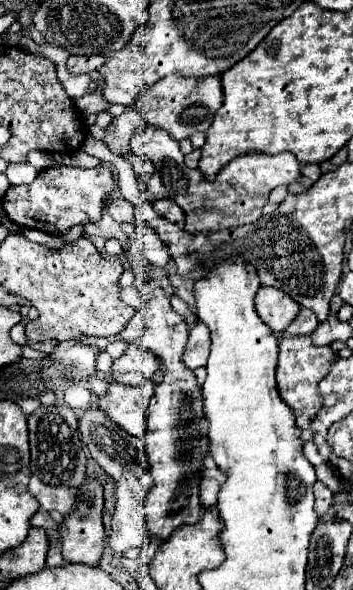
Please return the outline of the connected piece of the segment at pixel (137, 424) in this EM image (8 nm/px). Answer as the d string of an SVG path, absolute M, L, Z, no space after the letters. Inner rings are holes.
M113 380L109 382L105 396L97 400L97 406L105 410L105 414L125 432L143 438L147 404L151 396L153 396L151 380L145 380L145 384L137 386L127 386Z

